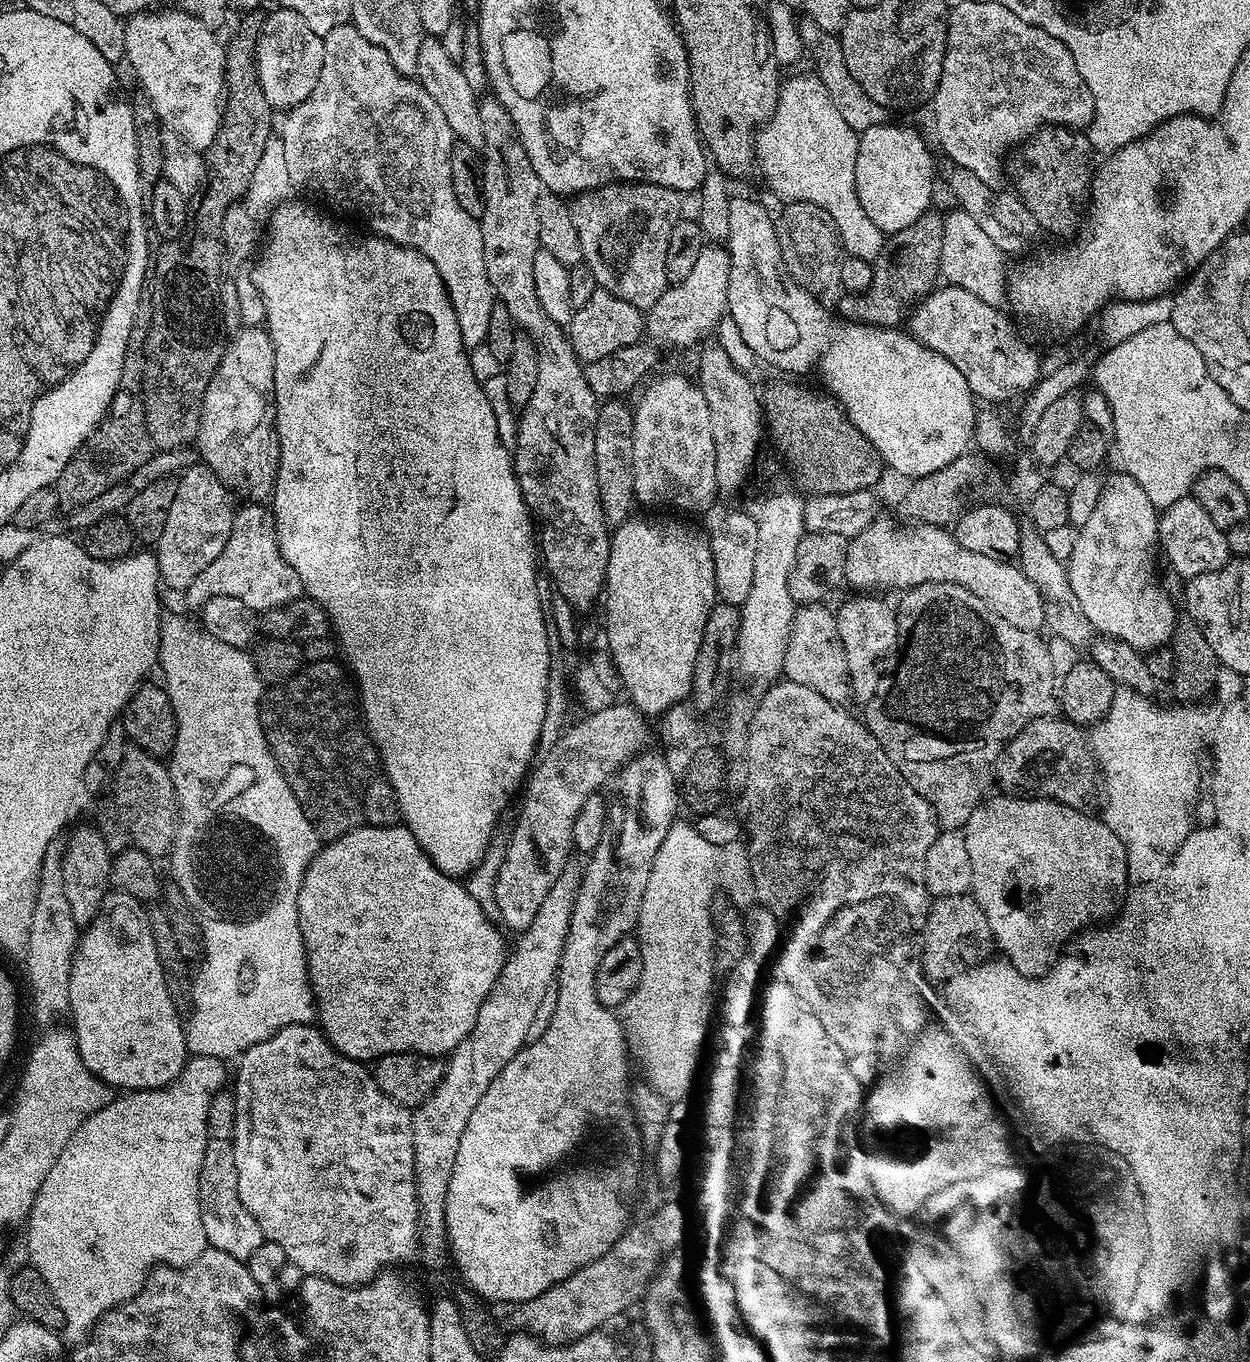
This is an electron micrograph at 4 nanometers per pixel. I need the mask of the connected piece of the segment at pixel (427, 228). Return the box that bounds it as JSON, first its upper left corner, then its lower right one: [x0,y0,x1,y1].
[278,22,498,350]

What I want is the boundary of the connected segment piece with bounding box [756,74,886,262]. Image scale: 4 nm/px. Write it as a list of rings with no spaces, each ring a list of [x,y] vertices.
[[[814,74],[808,76],[792,76],[783,81],[780,85],[780,97],[776,103],[774,114],[768,120],[768,123],[761,127],[756,134],[756,163],[758,165],[758,172],[764,175],[764,180],[768,183],[768,188],[774,195],[780,199],[780,202],[787,202],[790,204],[797,204],[798,202],[810,202],[814,206],[818,206],[828,213],[832,219],[832,224],[836,228],[836,234],[840,238],[843,251],[848,256],[856,256],[860,260],[867,260],[872,262],[879,255],[880,249],[883,248],[886,241],[885,233],[878,230],[878,226],[874,226],[874,222],[870,222],[870,218],[866,218],[866,210],[862,210],[862,206],[858,202],[858,190],[854,182],[854,162],[858,162],[858,142],[860,137],[858,133],[850,126],[846,126],[846,121],[842,119],[842,114],[838,114],[838,110],[834,107],[834,102],[830,102],[830,94],[826,94],[826,86],[822,86],[822,82]]]

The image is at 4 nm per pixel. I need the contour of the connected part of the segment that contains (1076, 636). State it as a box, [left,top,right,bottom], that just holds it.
[1018,526,1094,650]

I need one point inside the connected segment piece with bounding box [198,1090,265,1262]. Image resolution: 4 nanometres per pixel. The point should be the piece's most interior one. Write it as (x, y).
(228, 1226)

